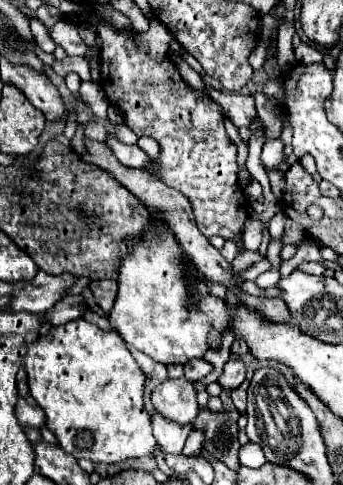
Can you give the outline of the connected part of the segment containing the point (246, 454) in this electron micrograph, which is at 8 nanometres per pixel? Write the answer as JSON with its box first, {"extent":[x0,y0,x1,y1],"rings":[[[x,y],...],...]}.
{"extent":[240,442,266,468],"rings":[[[248,442],[246,446],[240,448],[240,464],[242,466],[250,466],[250,468],[260,468],[266,462],[262,448],[258,448],[258,444]]]}

